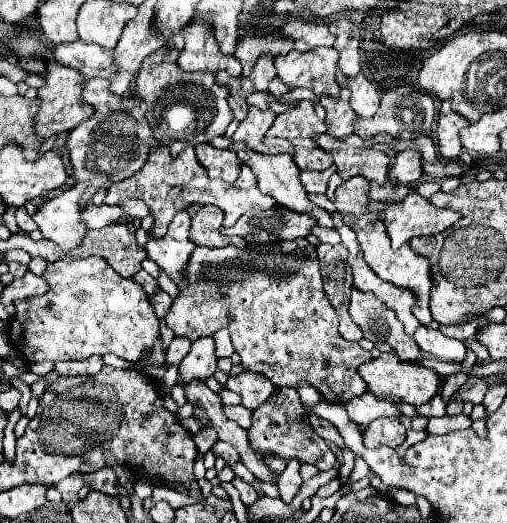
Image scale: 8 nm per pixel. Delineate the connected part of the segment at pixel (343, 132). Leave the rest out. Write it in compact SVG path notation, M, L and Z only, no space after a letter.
M342 90L340 100L332 100L328 96L320 98L320 104L326 110L326 124L328 124L328 132L338 138L344 140L346 136L354 134L354 122L356 122L356 114L350 108L350 92Z

